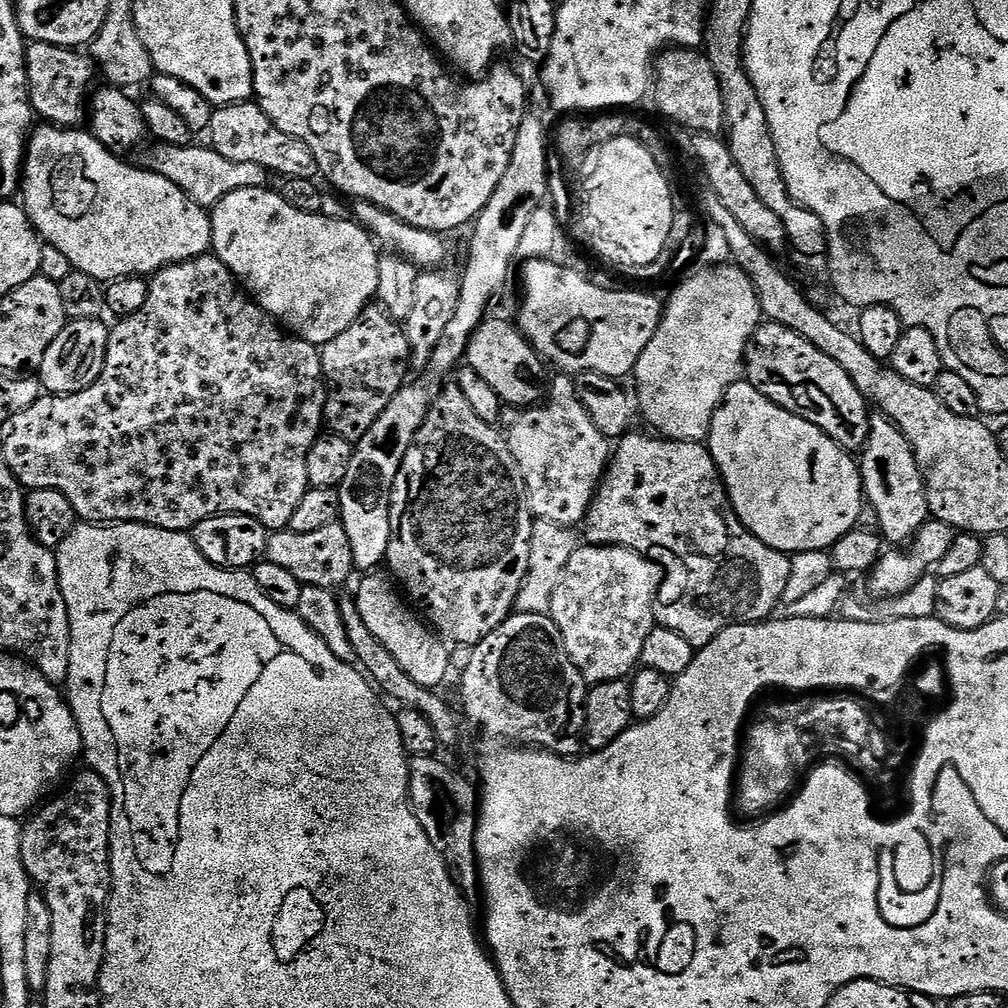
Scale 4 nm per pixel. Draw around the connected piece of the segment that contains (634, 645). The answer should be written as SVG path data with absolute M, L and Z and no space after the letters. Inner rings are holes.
M585 543L583 546L577 547L576 552L570 558L570 562L566 564L566 570L560 575L558 586L552 595L552 606L550 615L554 623L558 626L558 630L562 634L562 642L566 642L566 654L570 654L570 658L574 662L574 666L578 666L578 670L582 674L582 678L589 684L601 684L602 682L614 682L631 677L637 671L640 664L640 655L642 654L642 646L646 646L646 638L650 638L650 630L657 627L656 622L656 594L662 579L661 573L655 564L646 556L640 556L634 550L629 548L618 548L616 546L606 546L605 544Z

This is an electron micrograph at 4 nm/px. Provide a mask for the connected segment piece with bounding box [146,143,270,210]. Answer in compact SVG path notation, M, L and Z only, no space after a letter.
M157 143L156 149L148 156L146 167L150 172L157 172L162 178L174 182L199 208L211 210L222 198L234 194L234 190L243 188L268 188L270 174L258 162L230 162L230 158L222 158L211 146L170 146Z

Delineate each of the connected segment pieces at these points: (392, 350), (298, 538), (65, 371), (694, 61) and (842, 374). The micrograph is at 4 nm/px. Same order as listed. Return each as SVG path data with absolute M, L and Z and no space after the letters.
M369 306L364 309L360 319L352 324L338 338L334 338L329 344L323 345L320 361L328 390L328 401L324 407L324 419L327 427L335 435L345 436L353 442L361 440L374 422L386 410L388 403L393 400L406 383L408 368L410 369L410 357L412 347L408 343L407 331L397 321L393 320L389 312L380 306Z
M337 522L330 526L322 526L322 530L314 530L310 534L302 534L291 530L276 530L269 535L266 558L274 562L274 566L283 566L298 578L300 583L310 586L322 586L340 590L340 587L354 573L354 554L350 548L350 538L343 524Z
M103 319L98 320L74 320L65 323L62 334L54 338L50 350L44 355L44 360L38 365L38 377L43 391L53 396L69 396L75 392L81 392L89 388L102 374L105 362L108 361L108 342L110 339L109 325L104 325Z
M673 46L660 54L654 72L654 100L656 96L664 115L692 130L694 134L716 136L725 129L725 102L722 99L721 82L703 51Z
M761 323L744 354L747 383L753 384L770 402L809 420L836 444L853 454L863 453L872 426L869 401L854 386L850 374L834 362L818 346L806 342L802 334L794 334L781 324Z

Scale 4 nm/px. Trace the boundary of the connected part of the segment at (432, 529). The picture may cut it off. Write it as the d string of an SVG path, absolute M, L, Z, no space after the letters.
M445 387L432 401L432 409L426 414L424 424L418 430L410 450L406 450L400 472L396 476L396 485L392 487L392 541L388 547L386 568L389 568L387 571L398 581L399 587L406 593L409 601L417 600L422 607L428 608L429 617L427 616L427 619L430 621L431 627L445 641L451 642L453 645L456 643L475 646L513 615L516 599L524 586L525 578L528 577L534 513L528 488L524 485L520 467L510 450L505 433L499 427L482 422L482 418L478 418L478 414L474 414L473 407L470 406L470 402L466 400L466 394L462 394L460 388L448 387Z

